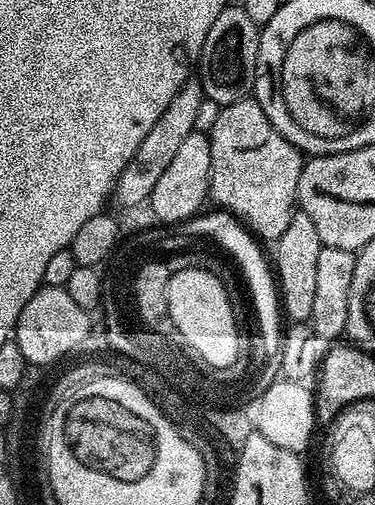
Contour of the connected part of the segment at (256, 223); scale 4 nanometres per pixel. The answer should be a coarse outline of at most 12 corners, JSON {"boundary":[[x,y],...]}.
{"boundary":[[252,96],[208,139],[211,201],[274,244],[305,155]]}

